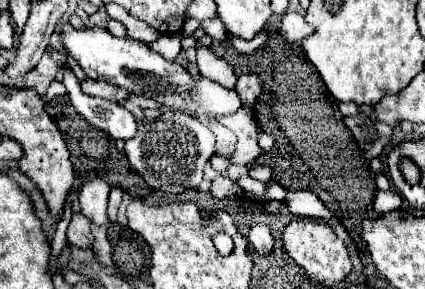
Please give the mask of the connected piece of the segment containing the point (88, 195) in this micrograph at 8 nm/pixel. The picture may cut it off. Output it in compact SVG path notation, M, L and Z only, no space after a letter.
M92 179L82 185L80 209L94 225L104 225L108 221L106 215L108 193L110 193L110 185L102 179Z

